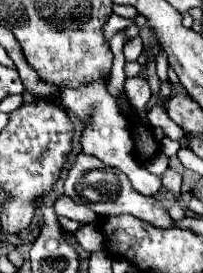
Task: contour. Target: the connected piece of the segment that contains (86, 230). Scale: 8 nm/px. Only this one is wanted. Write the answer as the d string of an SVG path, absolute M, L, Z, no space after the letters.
M93 223L83 225L75 235L77 235L77 241L83 245L83 249L89 251L89 253L99 251L99 249L105 249L105 235Z

